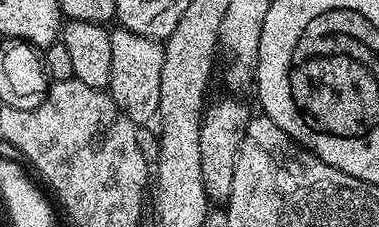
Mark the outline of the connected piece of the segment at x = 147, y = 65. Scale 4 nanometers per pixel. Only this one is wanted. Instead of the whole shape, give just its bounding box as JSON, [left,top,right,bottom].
[108,26,164,126]

